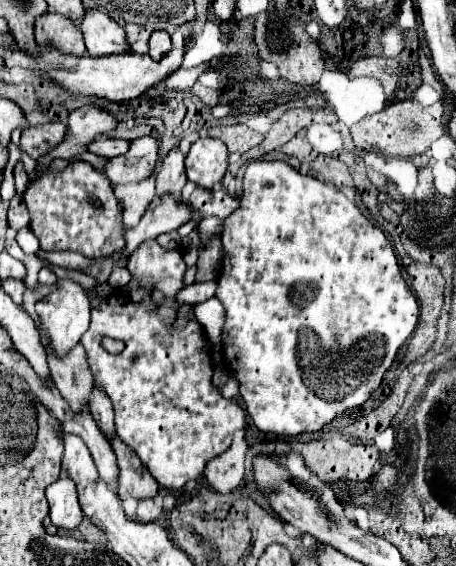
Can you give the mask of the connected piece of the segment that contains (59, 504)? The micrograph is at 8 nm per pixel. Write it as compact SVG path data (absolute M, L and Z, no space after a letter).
M58 479L58 483L52 483L46 489L46 499L50 503L50 519L58 529L76 529L84 519L72 479Z

